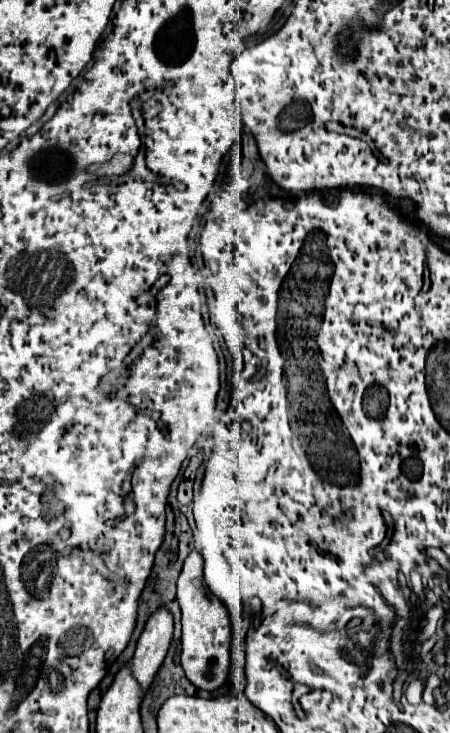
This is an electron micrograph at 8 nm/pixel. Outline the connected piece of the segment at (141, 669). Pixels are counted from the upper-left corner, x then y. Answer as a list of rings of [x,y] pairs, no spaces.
[[[159,609],[147,621],[131,661],[131,673],[141,685],[143,695],[149,691],[159,667],[163,665],[171,639],[173,639],[173,617],[169,615],[167,609]]]

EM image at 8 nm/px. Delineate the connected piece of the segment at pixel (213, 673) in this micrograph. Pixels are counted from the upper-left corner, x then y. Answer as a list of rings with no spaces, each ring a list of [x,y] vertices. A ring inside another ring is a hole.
[[[191,551],[177,581],[177,601],[183,613],[181,667],[187,679],[203,691],[219,689],[231,671],[231,619],[227,607],[205,587],[203,557]]]

